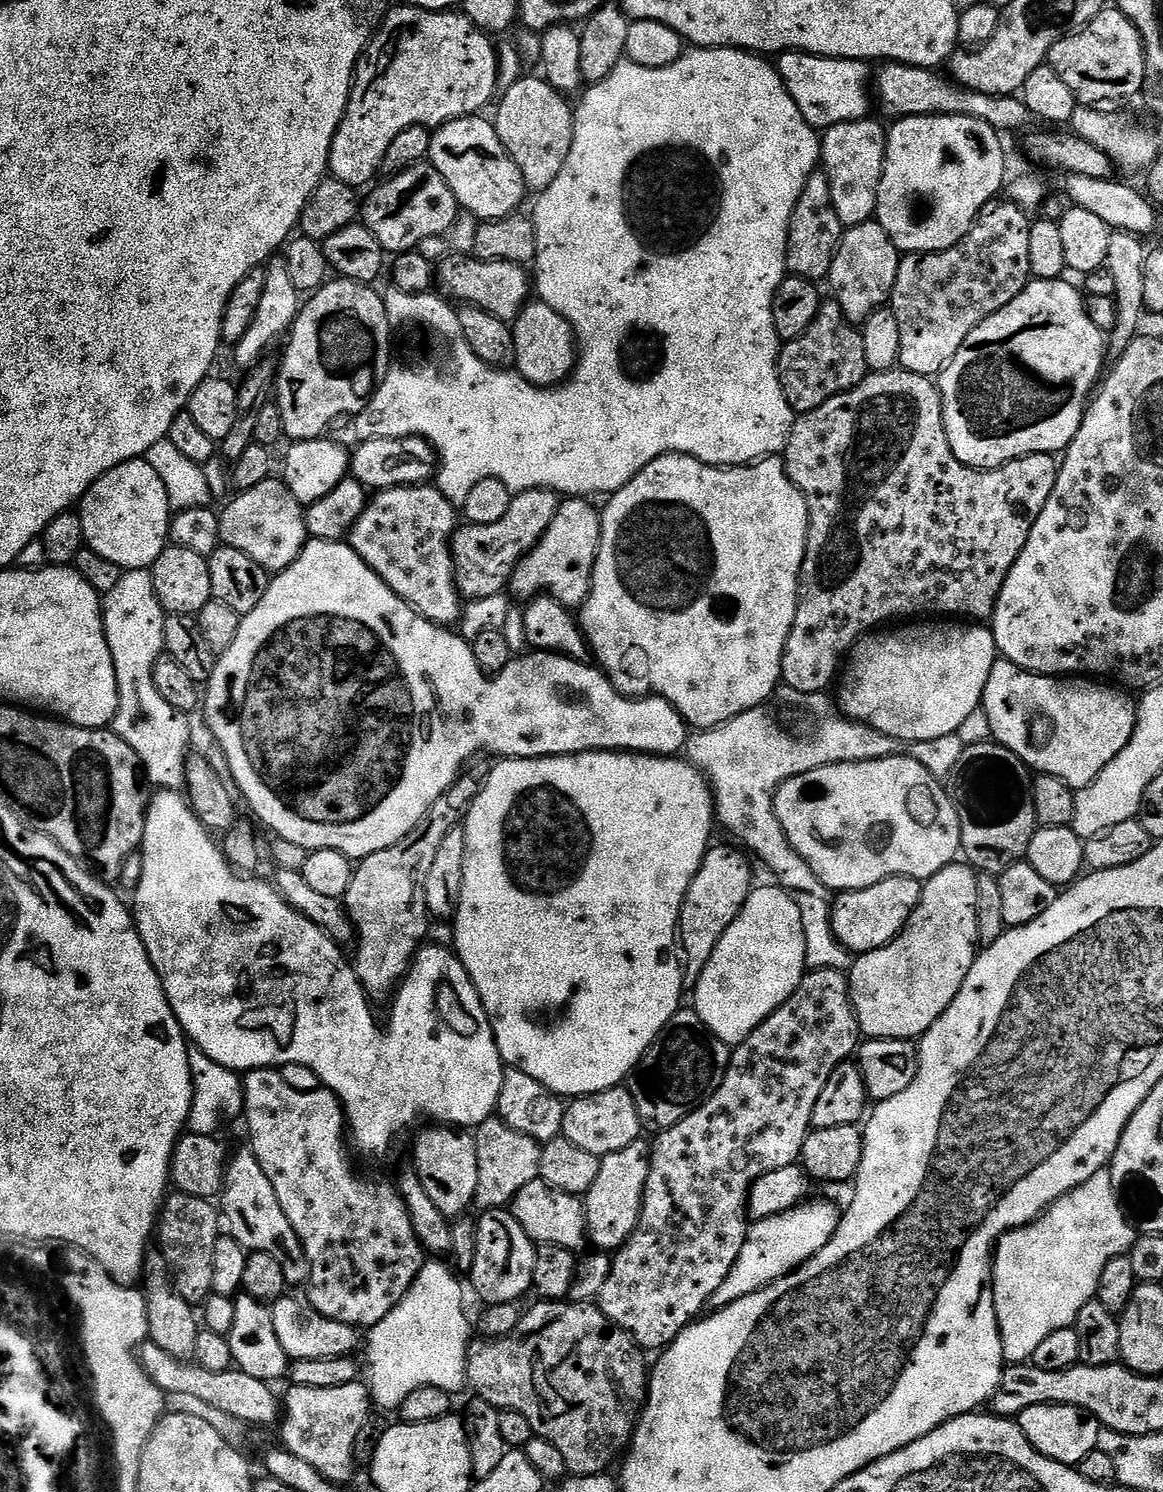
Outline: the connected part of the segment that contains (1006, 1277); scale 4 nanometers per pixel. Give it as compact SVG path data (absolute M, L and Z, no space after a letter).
M1111 1171L1099 1172L1045 1208L1044 1215L1033 1224L1015 1228L1000 1237L994 1249L992 1293L1000 1323L1002 1350L1011 1365L1025 1363L1026 1358L1032 1357L1034 1350L1038 1350L1038 1342L1054 1334L1054 1330L1073 1327L1078 1310L1082 1310L1082 1306L1095 1297L1096 1278L1102 1274L1102 1270L1106 1270L1106 1262L1131 1253L1134 1235L1116 1192L1118 1188L1112 1183Z

